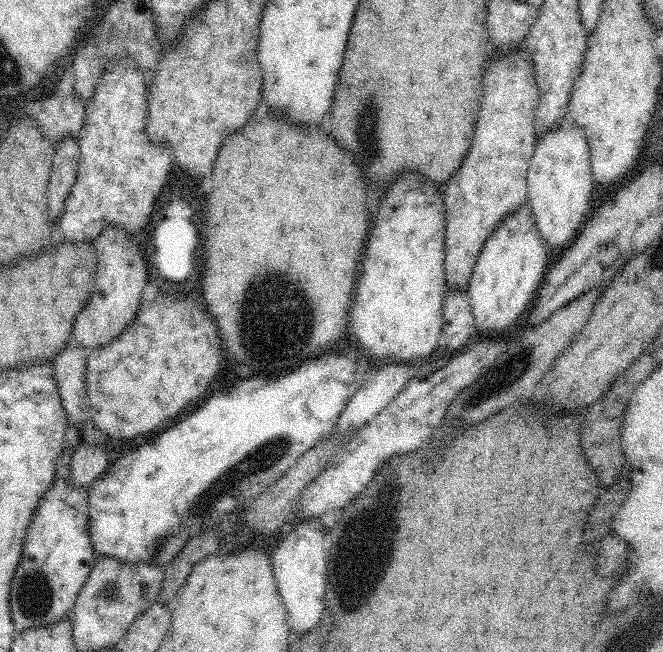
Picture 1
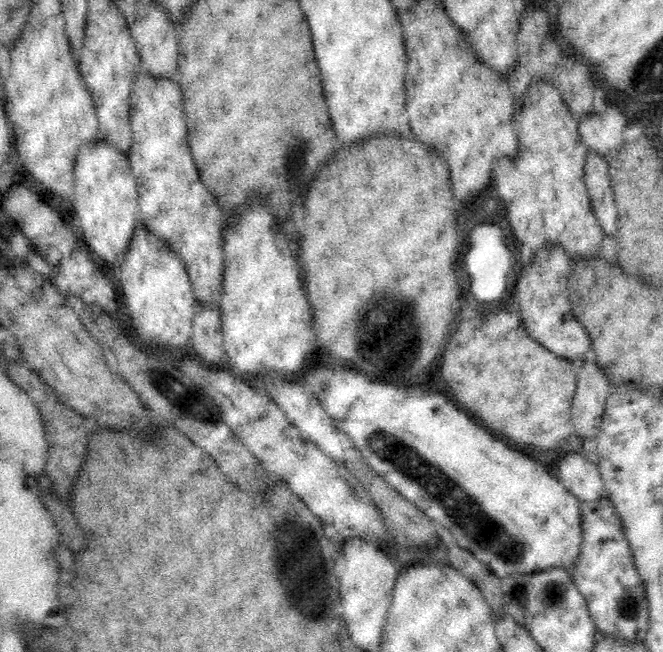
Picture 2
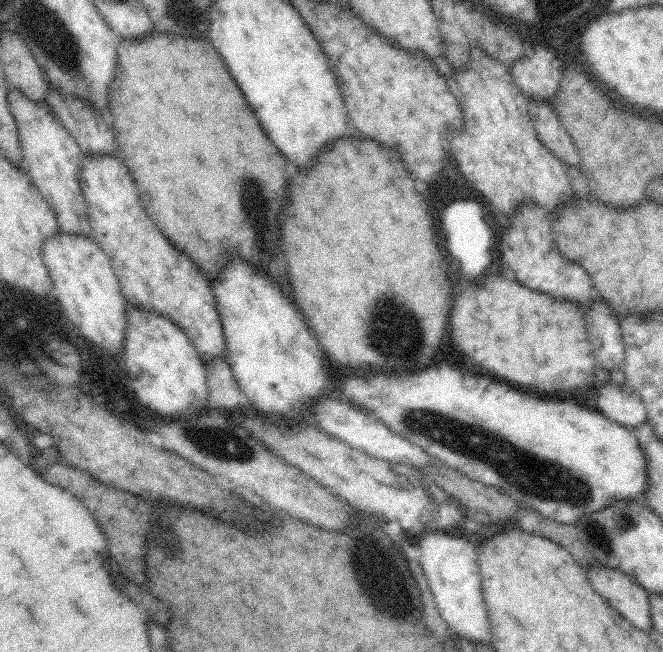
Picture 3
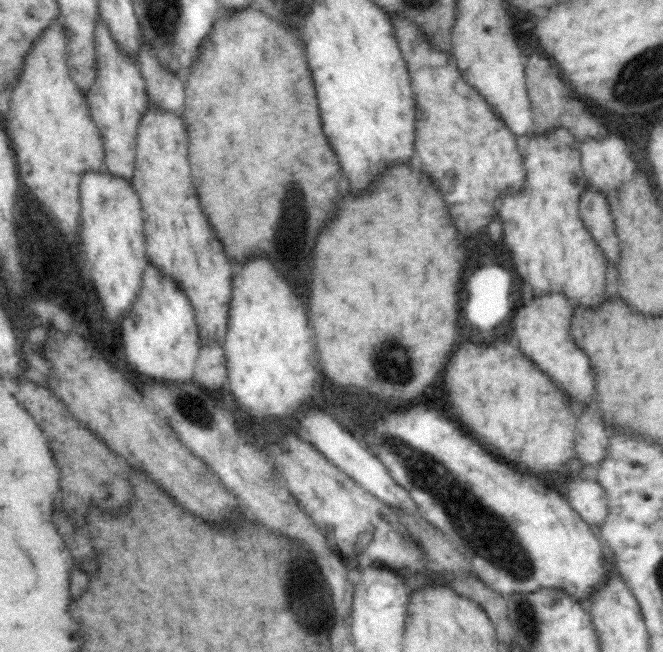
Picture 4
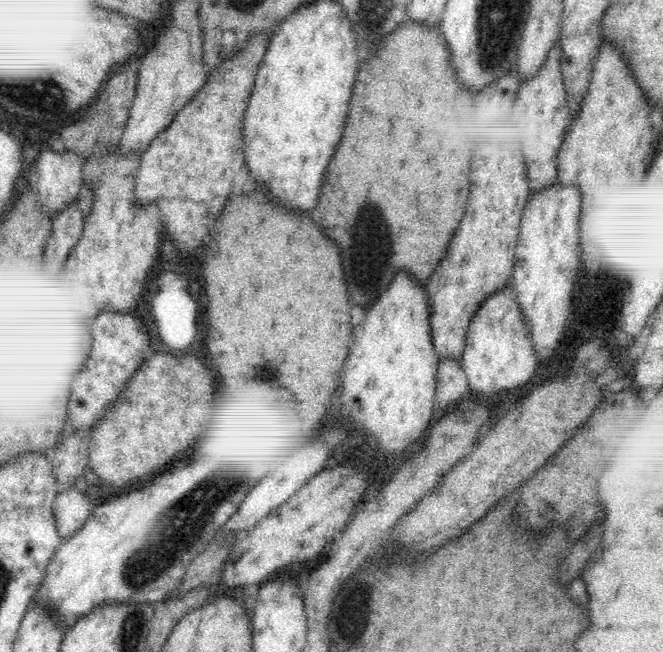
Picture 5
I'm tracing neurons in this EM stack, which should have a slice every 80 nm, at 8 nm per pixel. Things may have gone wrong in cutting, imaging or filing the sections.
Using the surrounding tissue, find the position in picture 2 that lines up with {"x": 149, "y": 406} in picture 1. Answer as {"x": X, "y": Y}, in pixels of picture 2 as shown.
{"x": 513, "y": 406}

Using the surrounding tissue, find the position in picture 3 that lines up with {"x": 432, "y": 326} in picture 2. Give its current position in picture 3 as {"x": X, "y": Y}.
{"x": 427, "y": 296}

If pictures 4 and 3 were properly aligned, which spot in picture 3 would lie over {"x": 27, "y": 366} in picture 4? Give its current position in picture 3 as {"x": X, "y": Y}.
{"x": 53, "y": 455}

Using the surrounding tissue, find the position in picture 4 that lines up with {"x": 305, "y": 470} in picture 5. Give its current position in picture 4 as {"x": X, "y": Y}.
{"x": 357, "y": 470}

